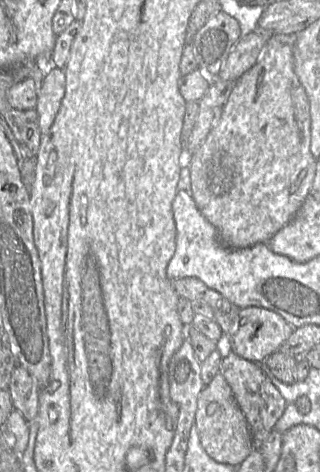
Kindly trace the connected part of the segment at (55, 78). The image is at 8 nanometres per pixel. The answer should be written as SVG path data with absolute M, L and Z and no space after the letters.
M51 66L40 86L36 112L39 115L39 129L41 134L46 133L53 124L60 109L66 90L64 70Z

